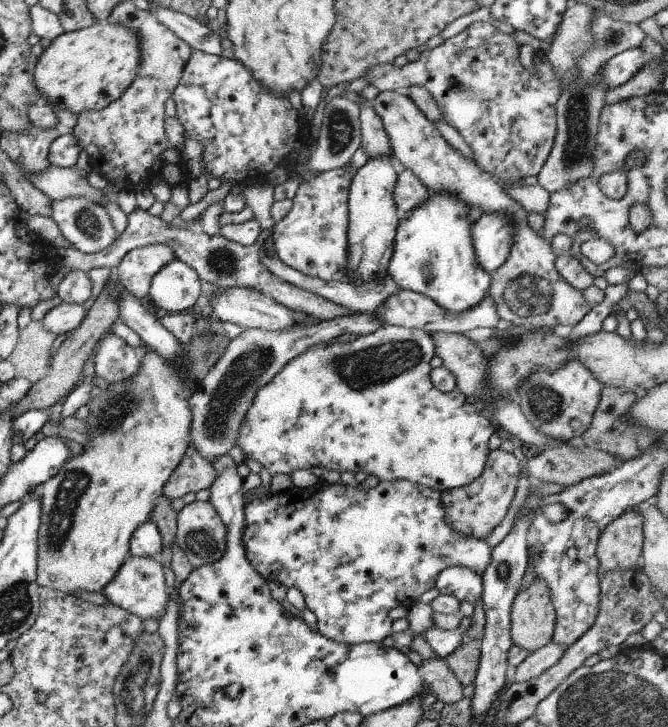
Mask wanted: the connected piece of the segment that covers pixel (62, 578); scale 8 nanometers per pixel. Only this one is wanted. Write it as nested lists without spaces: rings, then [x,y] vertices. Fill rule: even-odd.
[[[147,348],[147,352],[140,356],[139,368],[137,368],[135,376],[131,376],[129,380],[121,379],[121,382],[115,382],[115,384],[101,384],[91,394],[89,402],[86,404],[89,409],[89,414],[87,414],[89,421],[87,432],[89,434],[87,434],[87,440],[84,443],[81,442],[83,445],[81,454],[70,456],[69,460],[65,460],[65,464],[59,468],[57,474],[39,486],[41,524],[39,524],[37,532],[36,584],[38,587],[51,588],[51,590],[57,590],[68,595],[77,590],[100,592],[103,590],[103,586],[115,576],[119,566],[128,559],[129,538],[131,538],[133,530],[148,520],[149,513],[152,512],[157,498],[162,495],[162,489],[167,478],[169,478],[169,474],[177,468],[177,464],[181,462],[181,458],[185,454],[185,448],[190,444],[191,412],[187,406],[187,398],[191,396],[193,391],[189,390],[189,386],[187,386],[191,380],[187,380],[183,374],[185,372],[167,364],[155,350]]]

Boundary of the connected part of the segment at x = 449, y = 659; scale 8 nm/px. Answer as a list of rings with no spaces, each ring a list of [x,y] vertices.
[[[464,640],[451,654],[445,656],[444,662],[453,672],[461,687],[474,683],[478,668],[480,650],[476,642]]]

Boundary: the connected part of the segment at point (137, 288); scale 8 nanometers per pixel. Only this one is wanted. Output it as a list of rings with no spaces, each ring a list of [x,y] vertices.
[[[147,244],[127,252],[114,268],[113,277],[133,298],[140,300],[148,296],[153,276],[174,258],[171,246]]]

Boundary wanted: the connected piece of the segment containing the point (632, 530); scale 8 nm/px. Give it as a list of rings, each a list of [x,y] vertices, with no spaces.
[[[628,509],[605,526],[595,548],[600,573],[627,570],[640,564],[641,522],[639,512]]]

